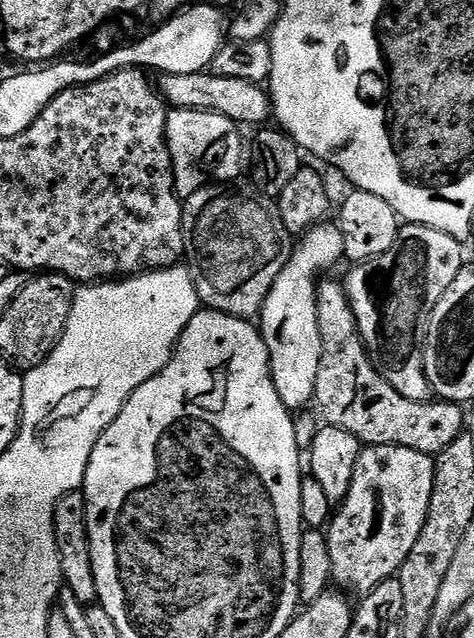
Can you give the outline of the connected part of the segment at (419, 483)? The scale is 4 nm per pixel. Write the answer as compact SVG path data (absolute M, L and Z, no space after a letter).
M368 446L360 449L357 468L353 472L353 484L337 509L332 513L325 533L329 544L332 579L348 591L356 590L365 595L387 578L394 578L405 564L425 520L429 516L429 500L433 500L435 483L435 458L425 452L400 446Z

